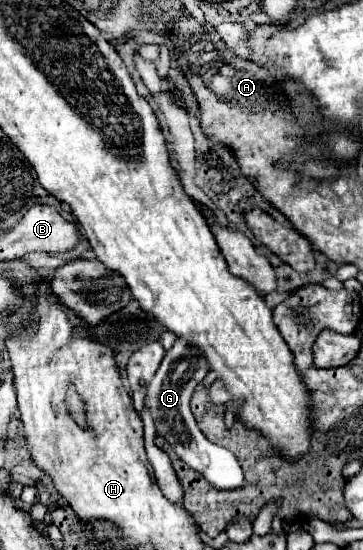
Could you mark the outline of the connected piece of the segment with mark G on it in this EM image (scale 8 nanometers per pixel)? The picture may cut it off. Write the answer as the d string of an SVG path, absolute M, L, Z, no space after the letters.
M178 338L178 342L166 352L154 378L148 382L144 404L154 418L156 434L162 434L168 440L168 444L174 448L174 452L180 456L184 464L196 470L210 486L218 490L236 490L244 484L244 474L236 456L230 450L208 442L208 438L200 432L190 412L190 396L194 388L202 382L206 372L206 360L198 354L198 350L194 352L194 346L188 346Z

